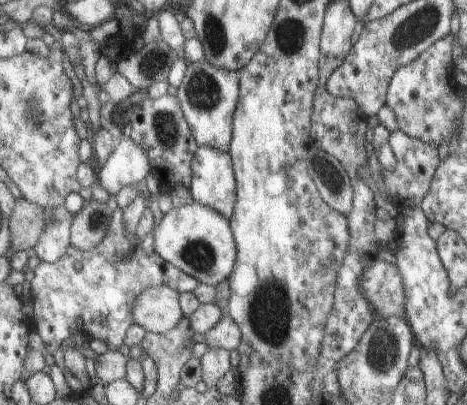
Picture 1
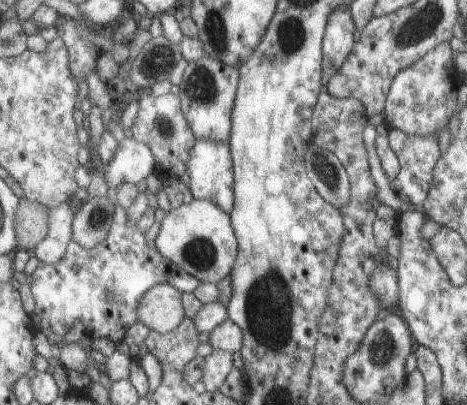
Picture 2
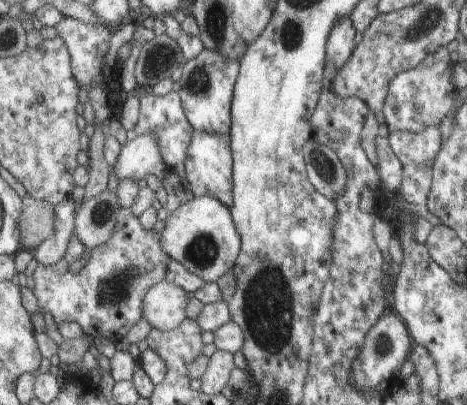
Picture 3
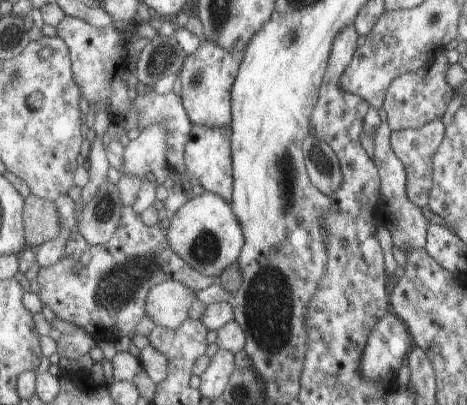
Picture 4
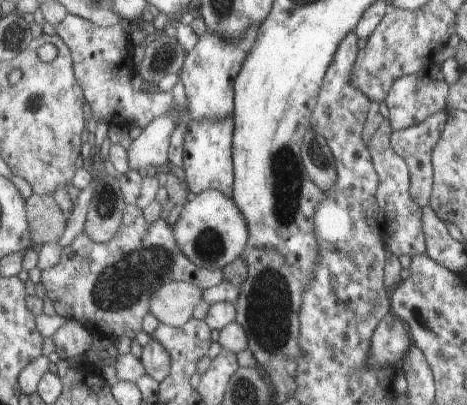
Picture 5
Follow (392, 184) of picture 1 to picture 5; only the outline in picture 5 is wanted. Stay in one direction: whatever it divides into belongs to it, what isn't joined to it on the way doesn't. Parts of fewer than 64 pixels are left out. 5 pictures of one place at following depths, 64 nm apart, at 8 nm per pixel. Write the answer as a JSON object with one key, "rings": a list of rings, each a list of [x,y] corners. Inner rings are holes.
{"rings":[[[443,110],[443,112],[429,116],[425,122],[417,124],[417,126],[411,126],[411,128],[405,128],[405,130],[391,134],[391,148],[407,162],[409,172],[411,172],[411,198],[421,208],[425,208],[431,200],[431,192],[433,192],[433,162],[431,162],[433,160],[433,148],[437,146],[441,132],[443,132],[447,122],[449,122],[449,114],[447,114],[447,110]]]}

